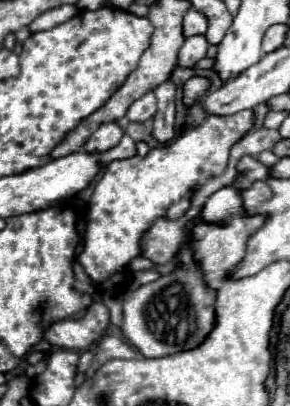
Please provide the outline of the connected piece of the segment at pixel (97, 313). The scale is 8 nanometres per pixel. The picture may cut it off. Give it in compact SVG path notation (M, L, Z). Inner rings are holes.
M92 302L86 308L86 314L82 318L68 318L62 322L52 324L44 338L58 348L66 350L88 350L94 342L98 342L104 334L104 330L110 324L110 312L102 302Z

